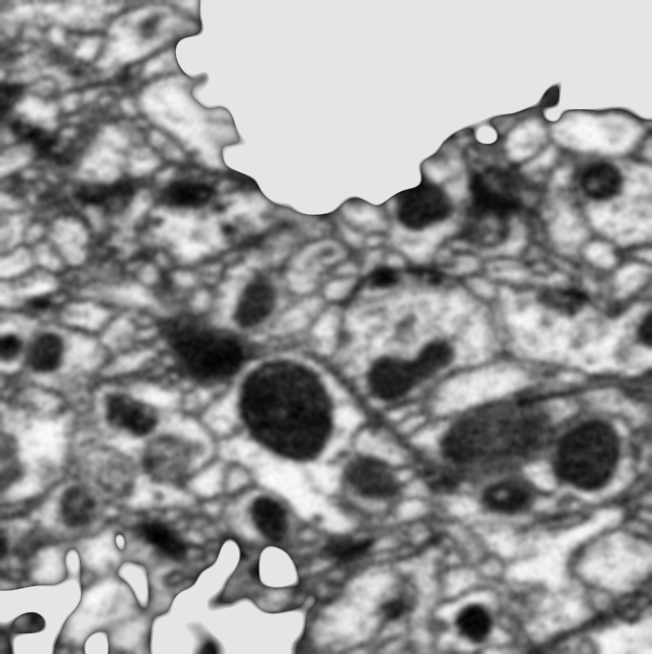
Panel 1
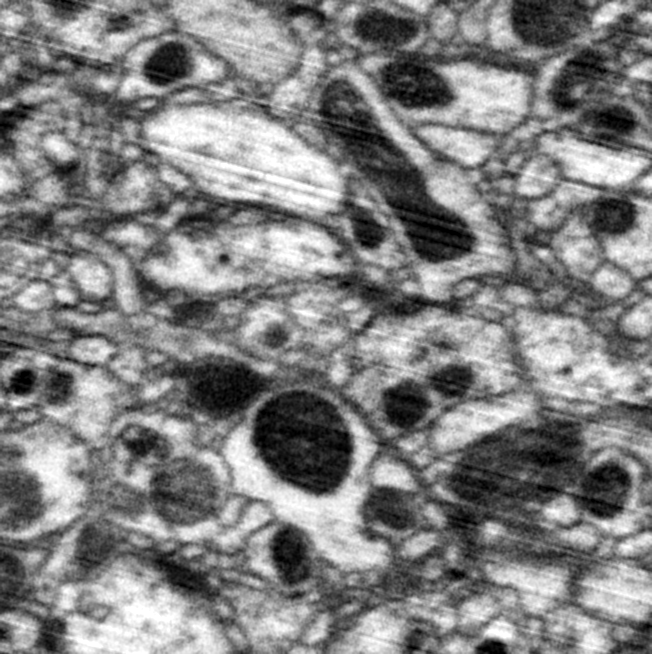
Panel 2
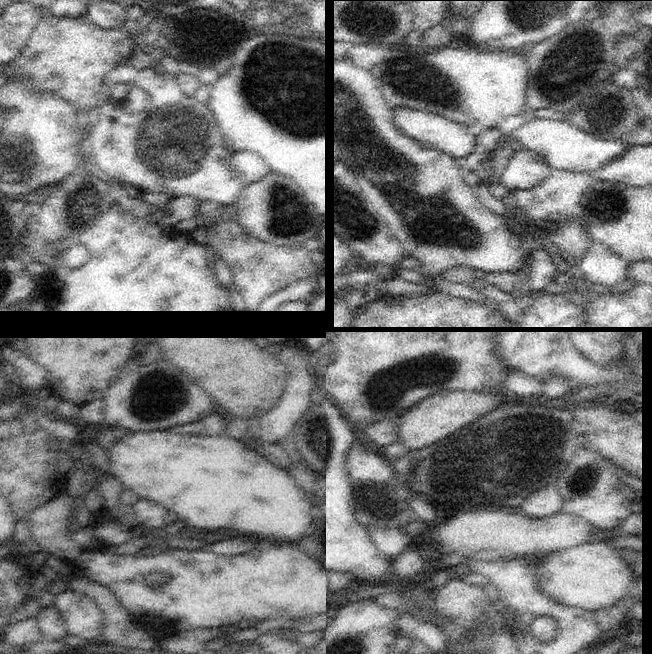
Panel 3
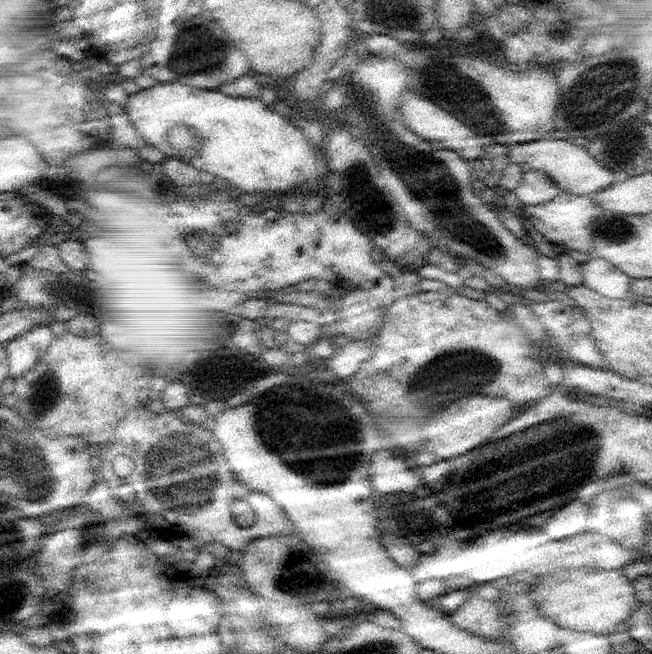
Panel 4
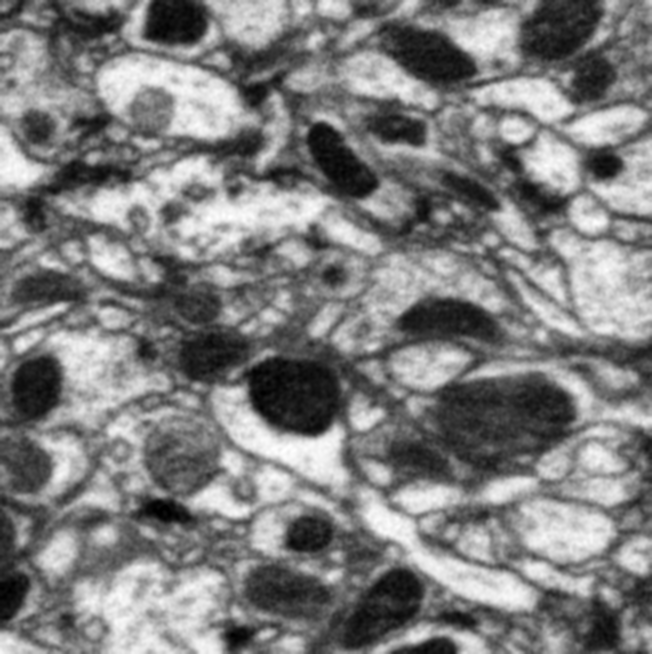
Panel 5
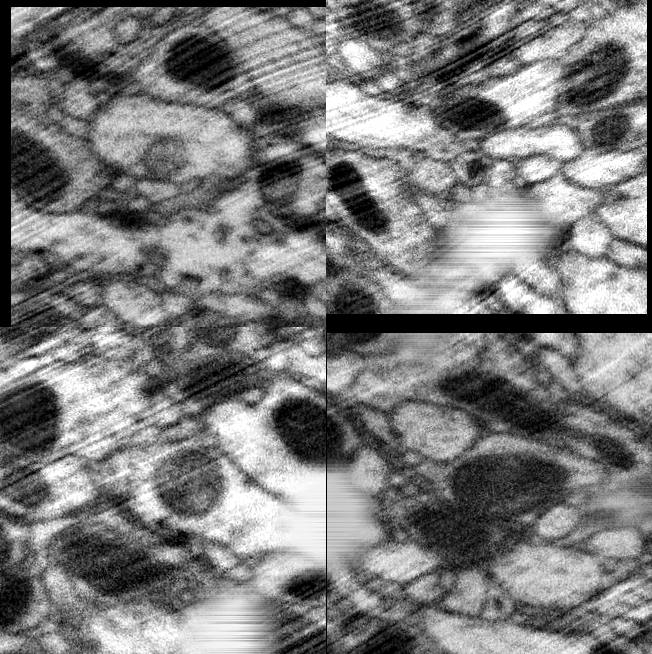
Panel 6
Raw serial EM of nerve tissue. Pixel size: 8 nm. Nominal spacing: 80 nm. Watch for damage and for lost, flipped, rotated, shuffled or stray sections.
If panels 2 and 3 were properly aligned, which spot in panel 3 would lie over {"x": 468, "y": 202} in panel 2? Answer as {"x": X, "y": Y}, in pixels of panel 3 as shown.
{"x": 459, "y": 191}

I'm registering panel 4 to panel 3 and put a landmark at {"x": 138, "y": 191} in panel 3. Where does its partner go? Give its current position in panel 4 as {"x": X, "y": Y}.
{"x": 146, "y": 523}

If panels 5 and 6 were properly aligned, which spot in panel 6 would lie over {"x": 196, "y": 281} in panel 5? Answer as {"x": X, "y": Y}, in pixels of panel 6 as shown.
{"x": 222, "y": 314}

